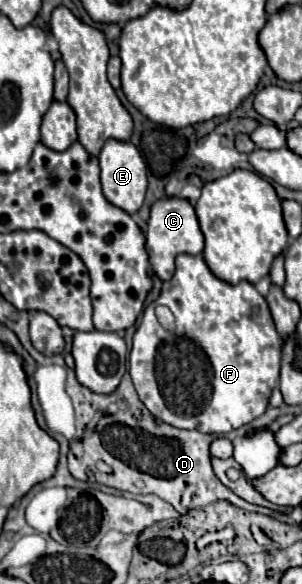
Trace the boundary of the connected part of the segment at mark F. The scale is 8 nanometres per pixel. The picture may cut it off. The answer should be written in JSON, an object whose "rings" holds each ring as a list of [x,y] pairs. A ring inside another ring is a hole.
{"rings":[[[178,255],[176,273],[170,281],[170,293],[162,293],[154,303],[144,309],[140,327],[134,333],[130,351],[130,377],[140,401],[160,421],[178,429],[196,429],[200,433],[224,435],[260,417],[270,401],[272,389],[280,375],[280,349],[282,339],[274,327],[266,299],[254,289],[252,283],[242,281],[230,285],[220,281],[208,269],[202,255]],[[156,303],[164,303],[176,315],[174,335],[166,331],[156,315]]]}

